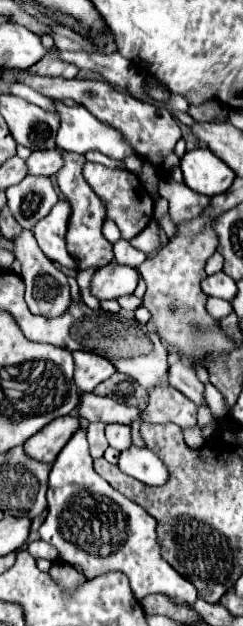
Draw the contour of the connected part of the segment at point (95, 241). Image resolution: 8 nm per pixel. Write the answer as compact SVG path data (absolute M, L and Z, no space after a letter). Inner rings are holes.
M62 150L60 154L64 160L64 166L56 172L56 184L62 192L62 196L66 198L66 202L72 206L72 214L70 214L70 222L68 222L68 234L66 234L68 252L78 262L78 270L106 266L114 260L112 244L102 234L102 224L106 220L106 204L96 196L96 192L82 178L82 164L86 162L84 156L74 154L74 152L66 152L66 150Z

